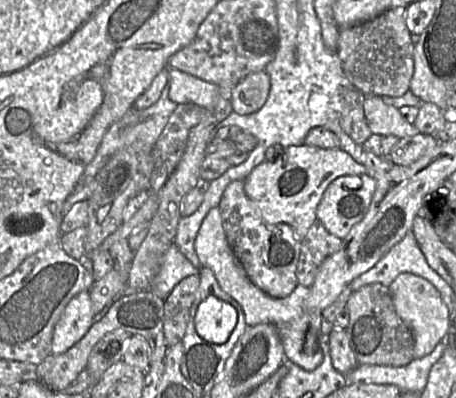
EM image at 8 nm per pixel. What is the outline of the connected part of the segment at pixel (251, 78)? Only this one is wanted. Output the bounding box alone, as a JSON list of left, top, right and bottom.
[232,70,270,115]

